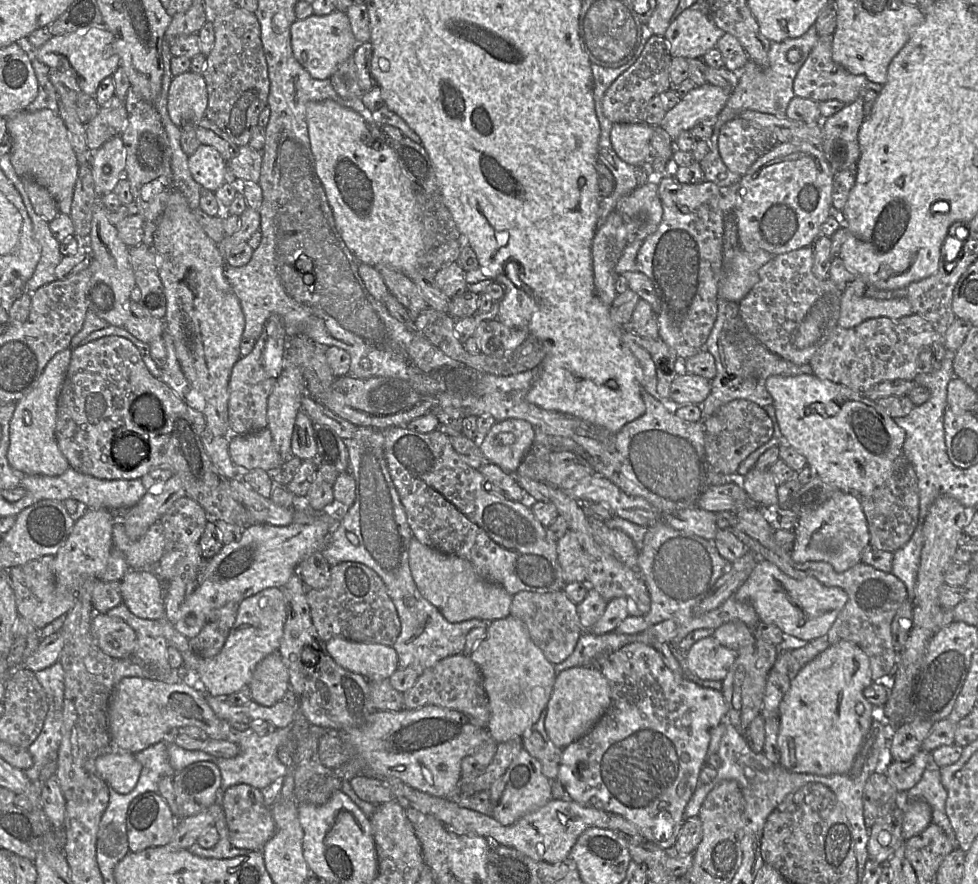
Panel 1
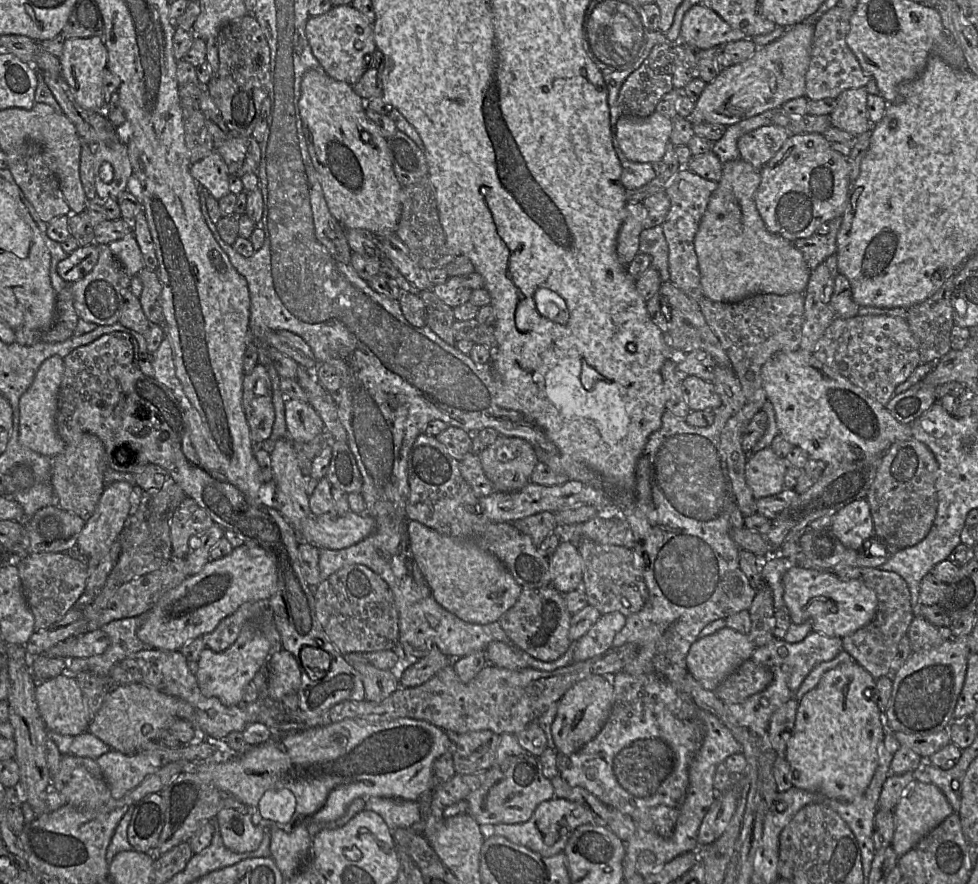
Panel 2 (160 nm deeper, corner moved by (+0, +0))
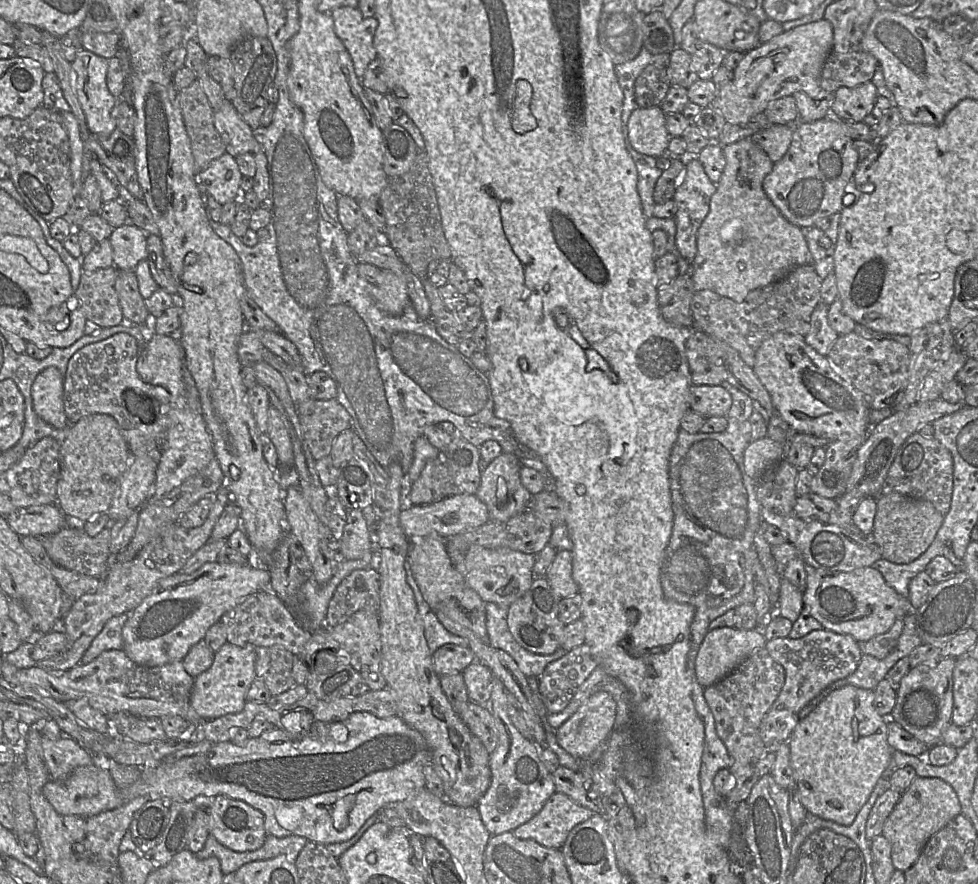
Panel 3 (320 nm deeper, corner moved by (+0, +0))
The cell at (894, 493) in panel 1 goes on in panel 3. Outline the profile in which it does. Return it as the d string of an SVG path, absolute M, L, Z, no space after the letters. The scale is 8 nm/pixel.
M918 432L910 435L899 447L882 484L880 495L901 495L929 501L943 516L950 508L953 488L953 459L938 440L925 438Z

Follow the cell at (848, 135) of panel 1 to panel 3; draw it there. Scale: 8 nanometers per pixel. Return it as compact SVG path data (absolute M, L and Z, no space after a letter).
M870 81L854 88L838 88L834 92L830 116L844 121L863 122L873 109L878 95L876 87Z

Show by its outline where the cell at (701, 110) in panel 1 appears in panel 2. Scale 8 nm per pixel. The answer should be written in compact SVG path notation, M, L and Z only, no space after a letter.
M798 23L778 39L758 47L747 60L729 66L706 84L687 120L692 124L729 126L770 109L779 109L791 99L805 95L805 76L810 62L815 25Z

